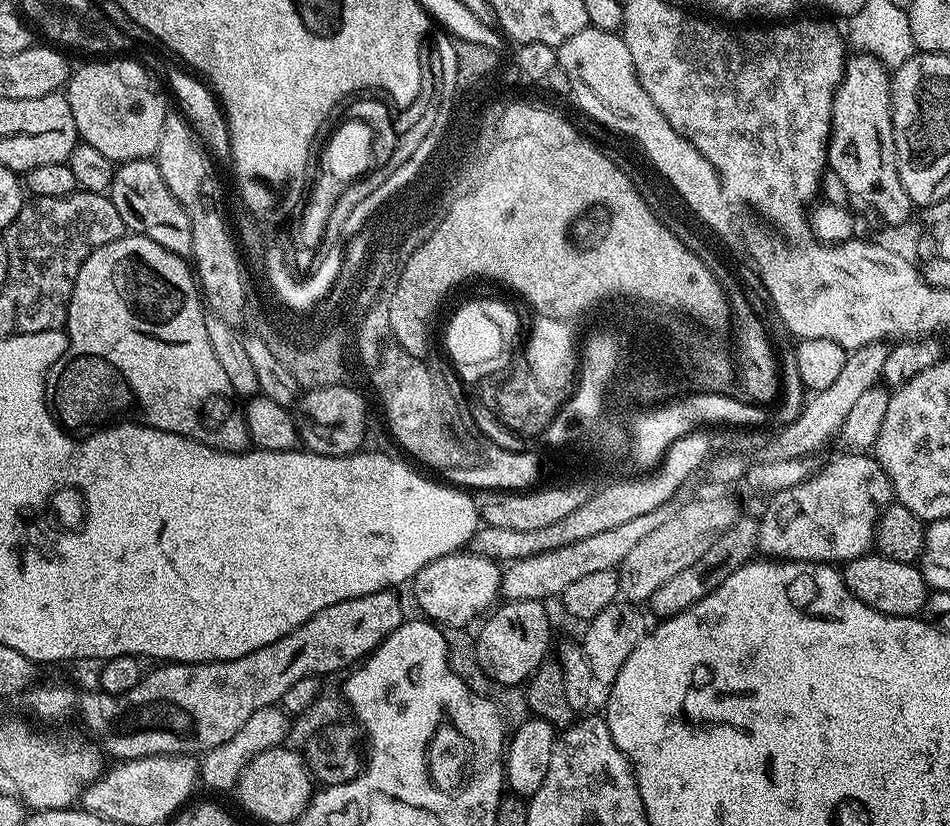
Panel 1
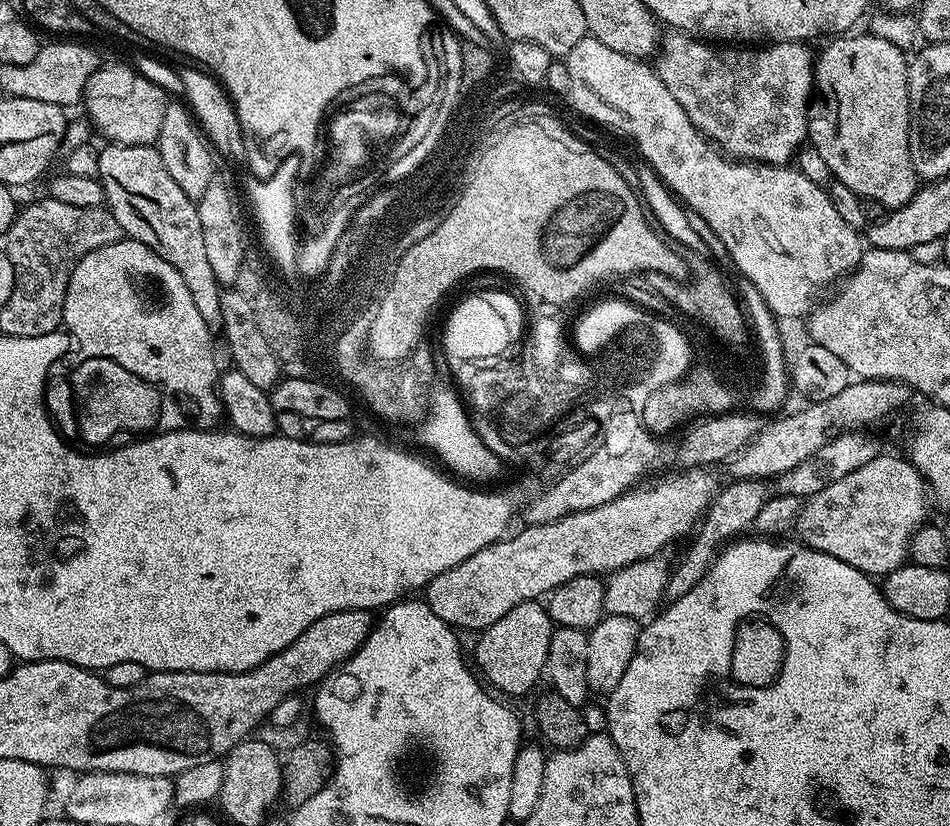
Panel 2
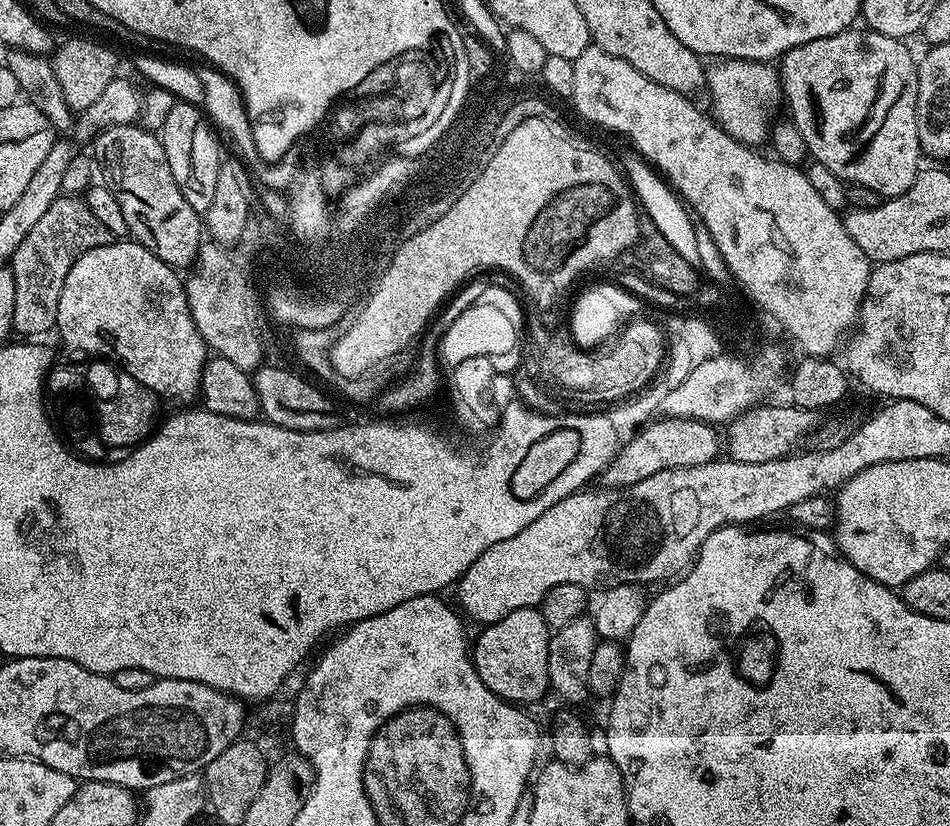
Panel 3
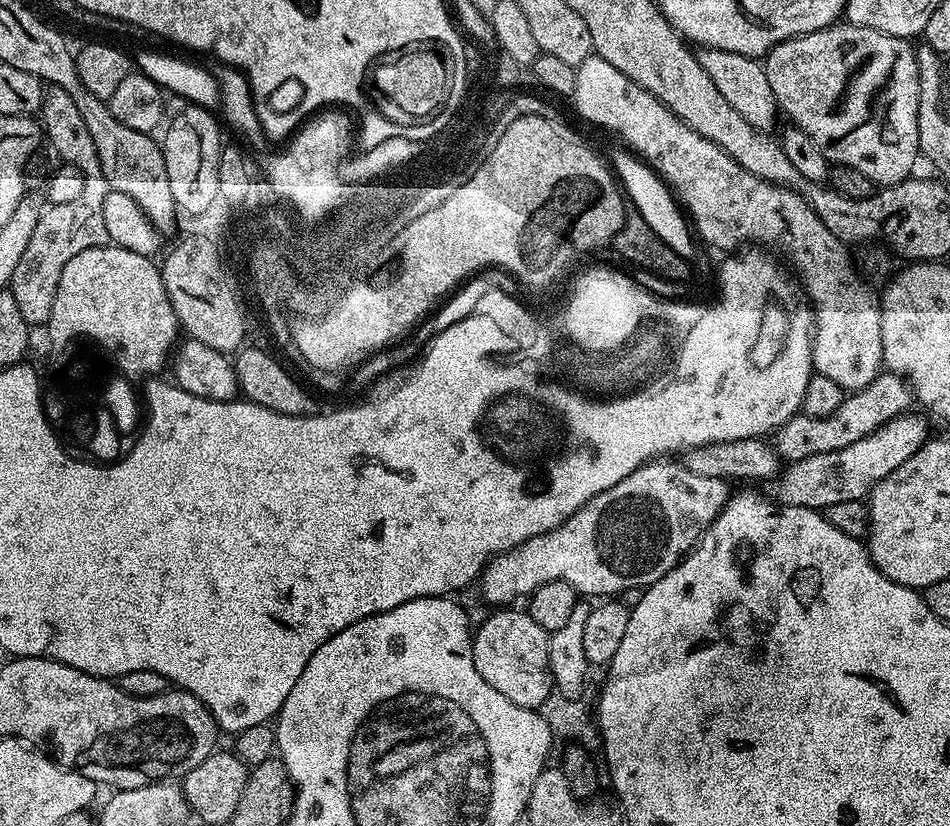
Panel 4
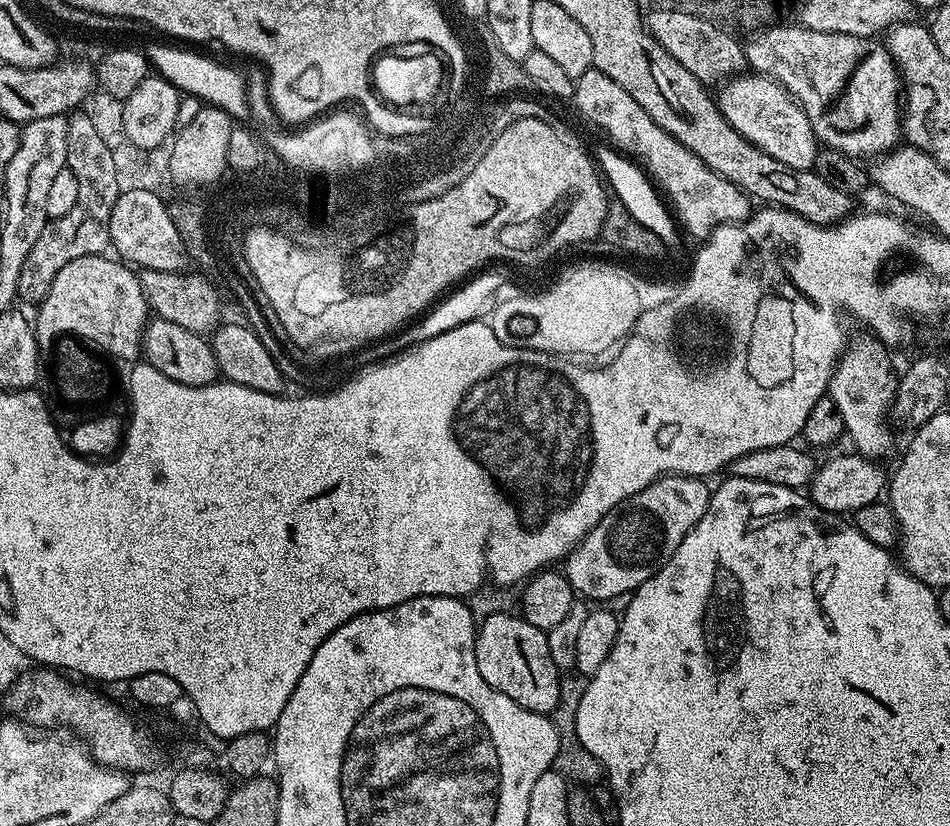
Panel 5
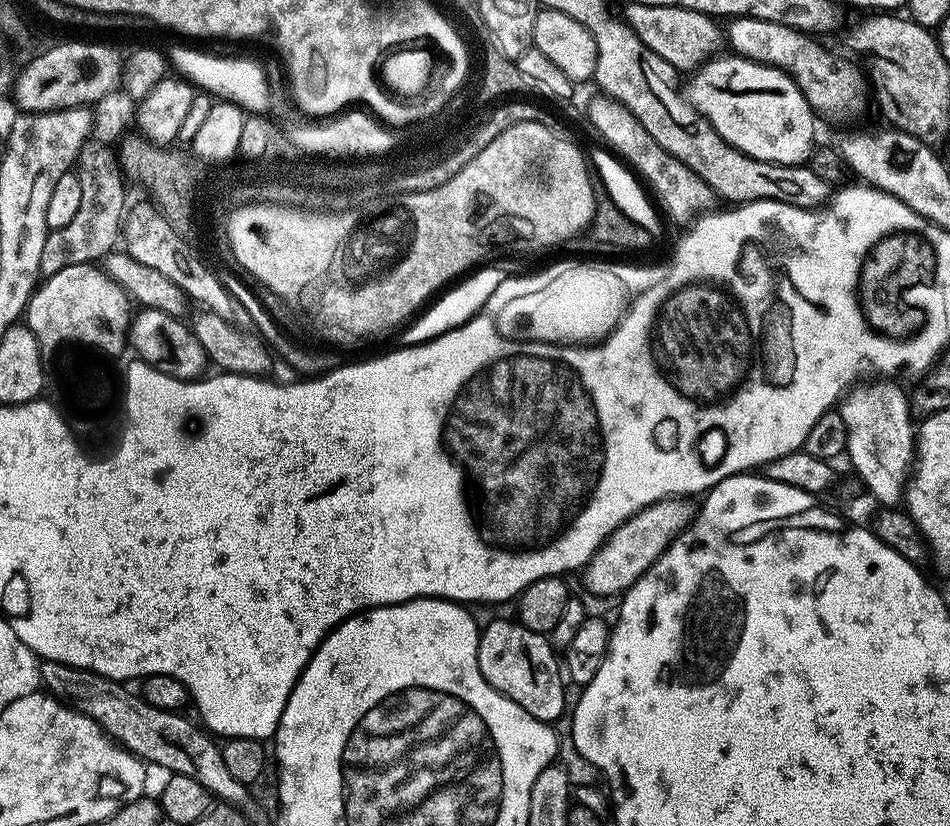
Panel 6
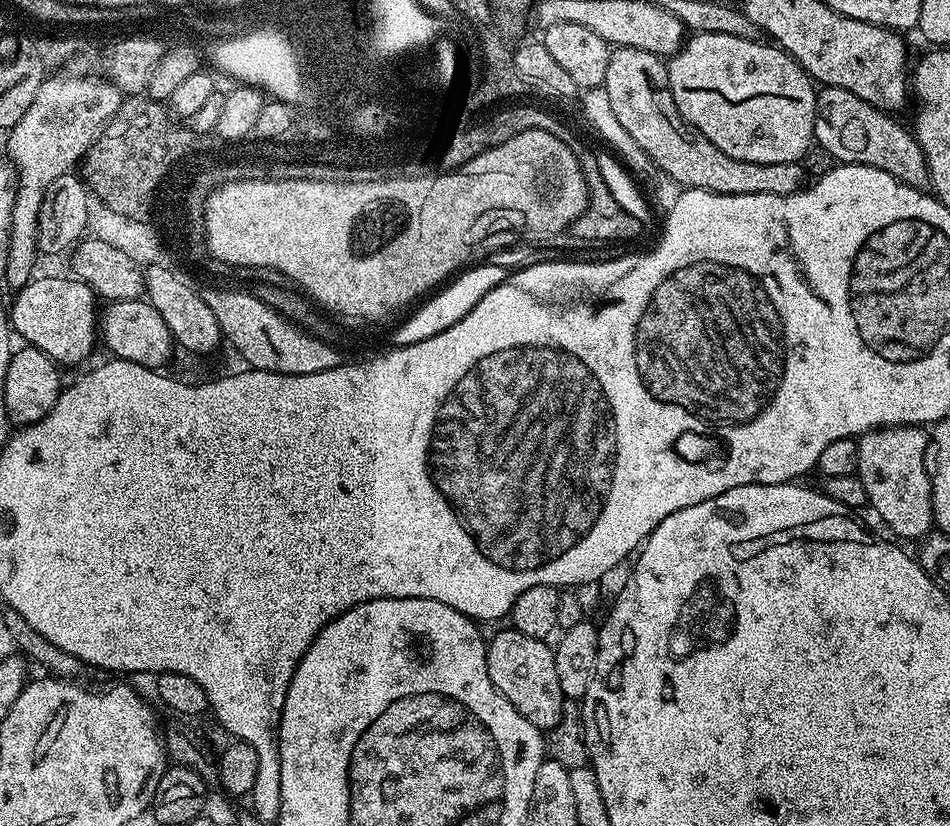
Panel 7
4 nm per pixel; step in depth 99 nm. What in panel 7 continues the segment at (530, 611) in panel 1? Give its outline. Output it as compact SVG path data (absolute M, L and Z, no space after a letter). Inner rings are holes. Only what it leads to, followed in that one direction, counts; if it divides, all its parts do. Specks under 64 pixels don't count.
M505 626L496 637L487 641L488 673L490 682L535 728L547 730L558 726L566 707L562 686L558 686L558 669L554 666L554 648L551 643L530 638L518 629Z

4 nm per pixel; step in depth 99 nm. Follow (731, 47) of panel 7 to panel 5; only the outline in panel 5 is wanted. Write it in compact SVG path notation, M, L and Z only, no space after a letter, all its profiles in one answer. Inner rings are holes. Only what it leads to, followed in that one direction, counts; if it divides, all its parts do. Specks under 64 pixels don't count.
M741 74L729 79L718 92L720 113L754 147L768 152L770 158L778 158L792 170L809 170L816 160L818 141L810 126L810 118L797 100L776 80L759 74Z

